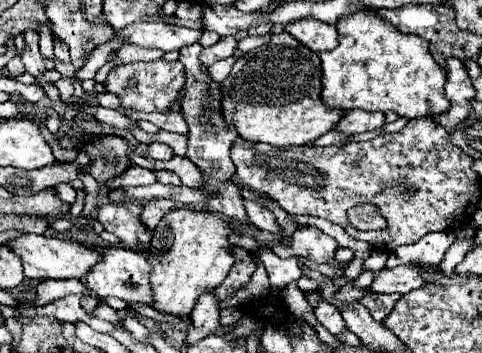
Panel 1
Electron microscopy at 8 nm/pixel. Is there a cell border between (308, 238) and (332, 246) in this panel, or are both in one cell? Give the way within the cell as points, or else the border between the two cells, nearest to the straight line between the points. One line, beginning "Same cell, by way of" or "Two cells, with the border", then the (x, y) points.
Same cell, by way of (320, 244)

